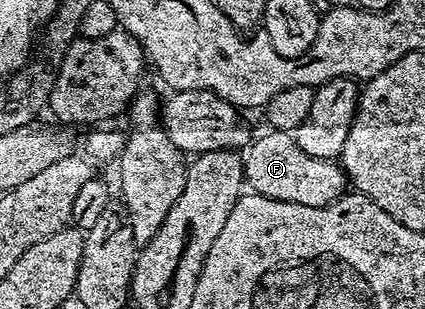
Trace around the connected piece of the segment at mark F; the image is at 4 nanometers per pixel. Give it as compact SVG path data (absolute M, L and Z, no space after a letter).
M269 130L266 133L260 138L257 136L243 152L243 178L251 192L260 194L264 198L272 198L280 202L300 203L301 206L310 207L331 205L347 192L348 178L341 164L329 158L308 155L300 147L293 134L278 130Z

